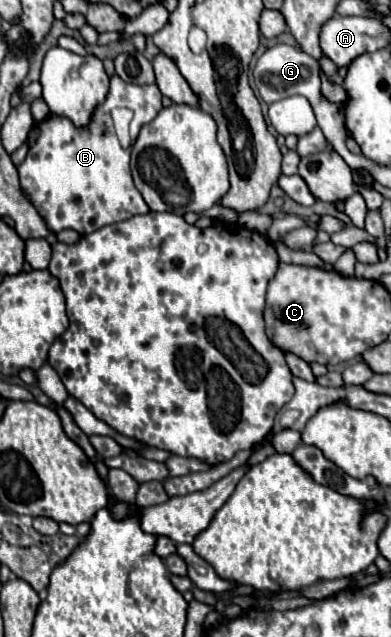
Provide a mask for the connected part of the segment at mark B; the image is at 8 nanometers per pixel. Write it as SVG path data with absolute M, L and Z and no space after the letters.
M115 75L111 79L111 89L105 103L95 109L89 127L79 129L69 119L57 115L51 115L39 123L41 135L29 149L27 159L19 165L19 179L27 199L37 207L53 233L73 229L81 235L89 235L105 225L113 225L149 211L131 179L131 149L123 149L115 135L111 119L111 109L115 107L127 107L133 111L135 135L161 111L161 91L157 85L133 85Z

